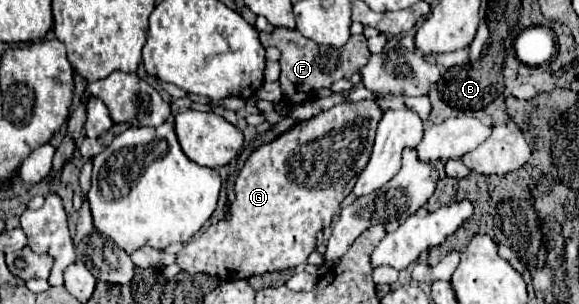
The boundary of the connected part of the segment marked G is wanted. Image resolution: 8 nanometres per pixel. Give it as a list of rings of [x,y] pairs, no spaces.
[[[362,100],[362,102],[342,102],[332,106],[326,112],[320,112],[318,116],[310,118],[310,120],[302,120],[298,126],[294,126],[294,130],[288,130],[286,134],[280,134],[276,140],[260,146],[256,152],[250,154],[250,158],[246,160],[246,164],[240,170],[240,176],[236,180],[236,200],[228,206],[228,218],[220,220],[216,224],[210,224],[200,236],[194,236],[178,254],[176,254],[176,264],[188,272],[188,274],[210,274],[216,276],[220,280],[240,280],[240,278],[250,278],[254,274],[266,274],[266,272],[276,272],[276,270],[286,270],[286,268],[296,268],[306,264],[306,258],[314,252],[316,248],[316,236],[320,230],[324,230],[326,226],[330,226],[336,210],[340,208],[340,202],[352,192],[358,176],[362,174],[362,170],[366,168],[366,162],[370,158],[372,152],[372,142],[374,142],[374,130],[378,126],[382,118],[382,110],[378,108],[378,104],[374,100]]]

